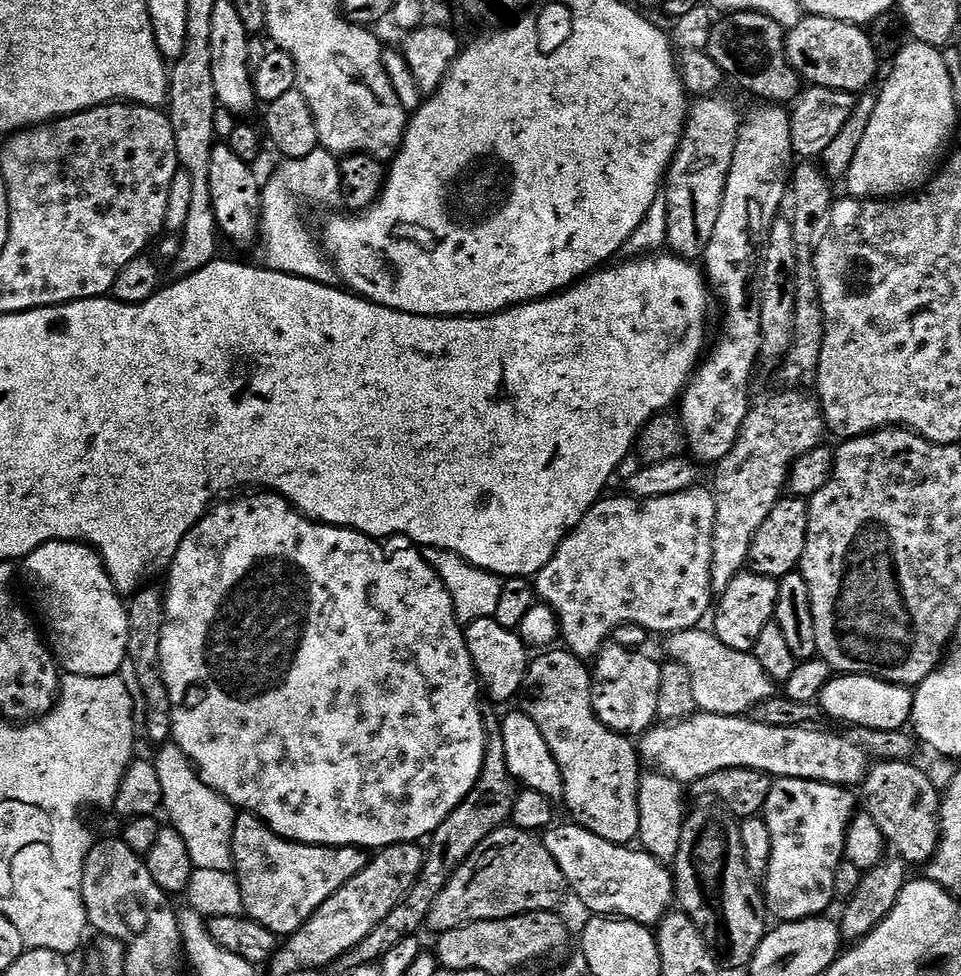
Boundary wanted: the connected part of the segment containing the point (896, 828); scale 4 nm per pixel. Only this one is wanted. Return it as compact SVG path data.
M881 760L873 763L868 769L862 785L863 811L878 822L878 830L882 830L887 847L895 855L899 856L909 866L927 865L929 860L936 856L938 842L940 841L940 802L942 799L941 789L936 789L936 784L916 765L916 762L907 760Z

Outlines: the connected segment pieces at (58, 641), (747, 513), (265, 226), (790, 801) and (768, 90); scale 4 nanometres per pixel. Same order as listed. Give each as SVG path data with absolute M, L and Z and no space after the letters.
M55 540L54 542L46 542L42 546L38 546L38 550L34 550L22 561L22 576L28 579L28 584L32 587L32 592L36 595L36 608L44 615L44 620L48 623L48 628L52 631L52 640L50 636L50 647L53 656L56 657L57 664L69 676L115 676L121 671L120 667L125 667L128 659L128 609L125 601L117 592L114 582L110 578L110 574L106 570L104 560L96 552L95 548L88 547L87 544L77 544L74 540Z
M784 390L761 404L753 403L746 414L746 422L742 422L742 430L738 434L738 442L734 442L734 450L726 454L720 463L715 465L716 484L716 525L714 526L714 554L712 555L712 591L719 594L730 586L730 582L739 572L745 571L748 564L748 551L758 534L758 530L770 518L776 503L785 495L786 485L793 464L804 454L810 454L815 448L825 443L826 425L824 412L819 403L811 395L803 396L800 390Z
M315 148L302 159L283 159L272 175L261 183L260 191L260 244L264 246L263 265L273 272L290 274L324 285L335 285L336 268L323 252L306 226L300 202L294 192L308 192L312 204L339 209L342 200L342 176L339 157L325 148Z
M777 779L773 783L770 790L770 798L766 798L766 806L763 810L764 821L766 826L770 826L770 834L772 835L772 849L770 850L770 866L767 874L762 878L762 895L766 901L766 908L769 913L772 912L780 922L789 920L808 920L812 916L825 915L829 910L828 907L834 904L836 895L834 894L834 874L838 870L838 866L844 860L844 843L846 842L846 834L848 833L848 824L852 821L854 813L858 808L858 800L851 796L847 787L838 784L823 784L817 780L785 780Z
M733 12L720 19L724 20L715 21L707 33L706 51L718 62L721 73L733 76L746 91L761 96L761 101L781 106L795 101L802 91L802 78L788 62L783 26L761 12Z

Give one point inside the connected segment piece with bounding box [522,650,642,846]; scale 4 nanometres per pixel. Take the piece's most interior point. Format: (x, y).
(600, 769)

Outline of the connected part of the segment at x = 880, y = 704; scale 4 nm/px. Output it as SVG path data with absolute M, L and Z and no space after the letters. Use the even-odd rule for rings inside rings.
M836 674L822 690L818 704L825 717L841 720L844 724L852 724L853 729L901 730L912 719L913 695L911 687L891 684L873 676Z

